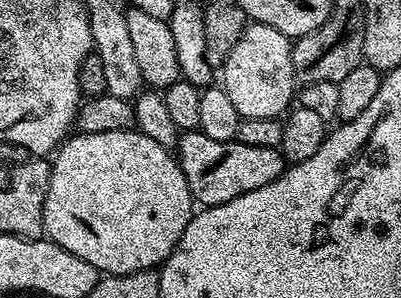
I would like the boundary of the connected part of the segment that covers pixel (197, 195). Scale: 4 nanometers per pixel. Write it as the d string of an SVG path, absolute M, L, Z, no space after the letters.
M199 130L178 135L175 155L194 201L206 208L231 202L231 198L239 198L239 194L251 194L251 190L259 190L259 186L275 182L287 167L287 161L278 149L243 146L243 142L237 139L219 142L215 138L207 138L207 134Z

